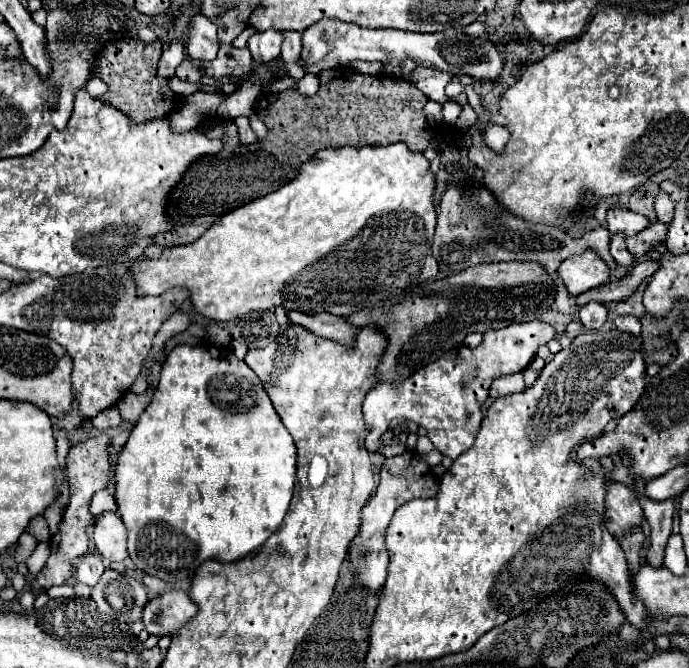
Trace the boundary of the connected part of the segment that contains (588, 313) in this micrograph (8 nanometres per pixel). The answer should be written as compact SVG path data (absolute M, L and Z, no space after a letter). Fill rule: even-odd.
M590 301L586 303L584 307L580 307L580 321L582 325L586 325L588 329L600 329L604 323L606 323L606 317L608 317L608 309L604 303L596 303L596 301Z

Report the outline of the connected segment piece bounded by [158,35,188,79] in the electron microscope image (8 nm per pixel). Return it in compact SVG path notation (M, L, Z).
M182 35L180 39L176 39L160 57L160 63L158 63L158 75L162 77L174 77L174 71L176 67L184 61L184 43L186 43L188 35Z

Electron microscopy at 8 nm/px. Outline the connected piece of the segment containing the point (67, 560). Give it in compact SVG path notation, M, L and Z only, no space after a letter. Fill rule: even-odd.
M106 433L86 437L78 441L74 447L70 447L66 455L66 469L68 469L68 483L70 483L70 501L66 505L64 517L60 521L60 527L56 535L50 537L50 557L46 567L36 575L36 583L42 591L48 591L54 585L64 585L74 575L74 559L84 557L90 547L88 539L88 527L94 525L94 515L90 513L90 499L96 491L106 489L106 485L112 481L112 461L110 461L110 437Z

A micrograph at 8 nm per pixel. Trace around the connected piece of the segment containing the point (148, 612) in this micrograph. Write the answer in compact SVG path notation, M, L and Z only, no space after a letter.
M170 591L164 595L154 597L146 607L144 607L144 625L148 635L164 637L164 635L174 635L188 619L196 615L196 605L184 591Z

